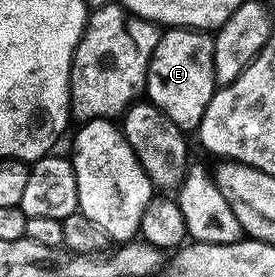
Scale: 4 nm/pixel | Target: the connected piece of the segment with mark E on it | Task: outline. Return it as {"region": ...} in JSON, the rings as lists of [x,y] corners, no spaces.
{"region":[[[166,27],[149,59],[145,79],[148,103],[154,104],[175,126],[189,134],[200,129],[201,119],[219,85],[215,78],[213,36],[195,28]]]}

